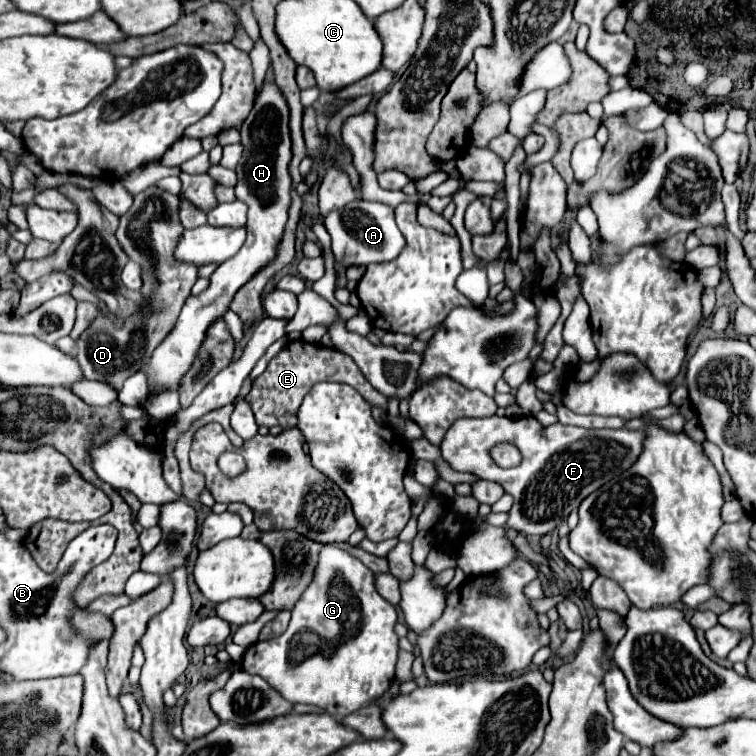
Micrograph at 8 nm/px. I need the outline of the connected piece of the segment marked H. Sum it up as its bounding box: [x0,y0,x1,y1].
[148,83,292,391]

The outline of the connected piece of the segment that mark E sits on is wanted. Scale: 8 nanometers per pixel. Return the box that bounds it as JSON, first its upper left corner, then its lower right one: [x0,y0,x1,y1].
[246,341,386,429]

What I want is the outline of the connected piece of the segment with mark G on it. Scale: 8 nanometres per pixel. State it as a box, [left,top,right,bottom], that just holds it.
[240,543,398,719]

